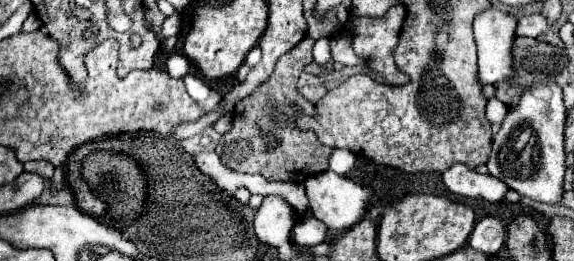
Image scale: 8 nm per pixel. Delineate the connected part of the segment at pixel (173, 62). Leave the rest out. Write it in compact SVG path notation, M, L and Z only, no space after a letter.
M172 53L166 61L166 71L172 77L184 77L188 73L188 57L184 57L182 53Z

